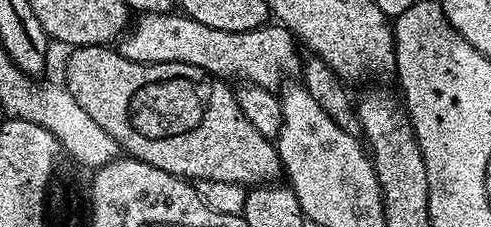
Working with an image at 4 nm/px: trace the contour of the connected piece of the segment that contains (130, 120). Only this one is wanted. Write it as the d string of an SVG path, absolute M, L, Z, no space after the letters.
M110 45L75 47L71 50L68 57L64 86L72 93L72 97L76 97L76 101L80 104L80 109L84 109L84 113L88 113L88 117L92 117L92 121L96 121L96 125L100 125L100 129L104 129L104 133L108 133L108 137L115 139L119 148L129 158L144 161L156 169L164 169L164 173L179 175L187 181L211 179L212 181L228 181L229 183L241 183L243 185L270 185L277 180L274 179L277 175L281 176L283 174L277 146L269 138L262 136L260 131L254 129L252 123L246 119L244 113L241 112L240 105L237 103L235 92L232 88L230 89L231 84L225 79L210 75L204 69L196 69L196 65L128 61L128 57L124 57Z

